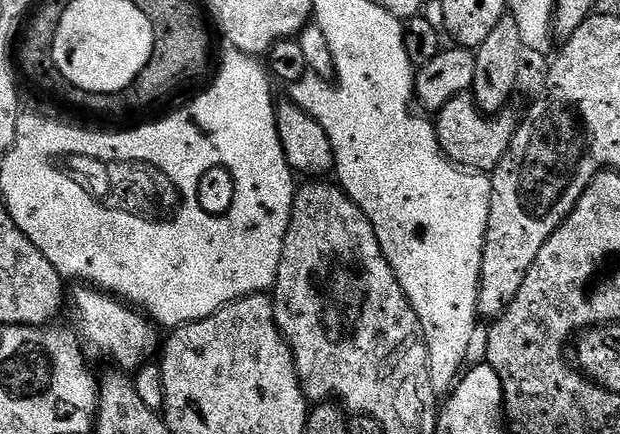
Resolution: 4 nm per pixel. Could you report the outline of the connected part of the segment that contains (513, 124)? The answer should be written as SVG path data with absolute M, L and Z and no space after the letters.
M467 93L452 97L452 101L448 101L448 105L444 105L437 111L436 118L433 120L434 132L440 141L440 149L460 168L475 173L494 172L500 165L500 161L504 161L504 153L508 153L508 149L512 145L512 137L518 131L520 119L519 116L514 116L512 111L507 109L499 111L497 115L489 116L478 108L473 94Z

